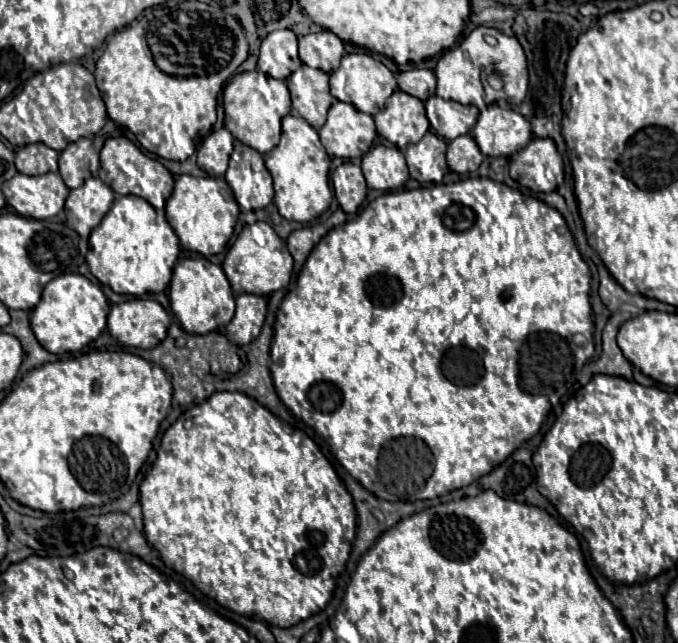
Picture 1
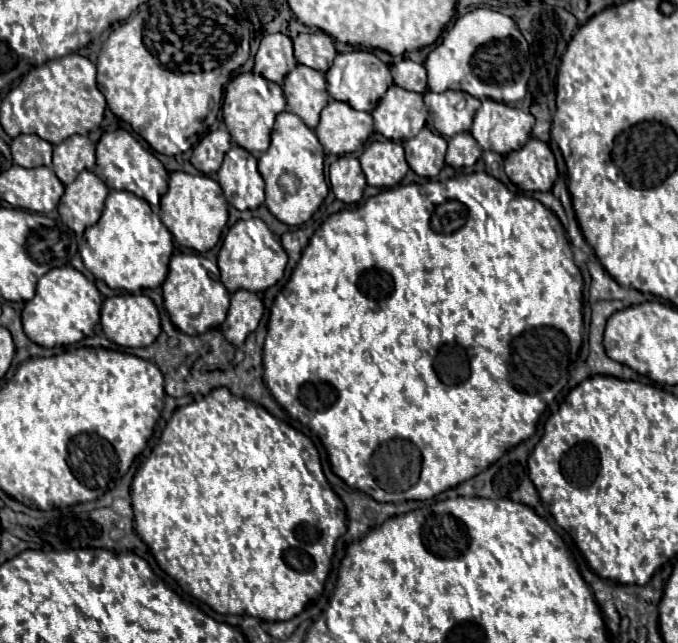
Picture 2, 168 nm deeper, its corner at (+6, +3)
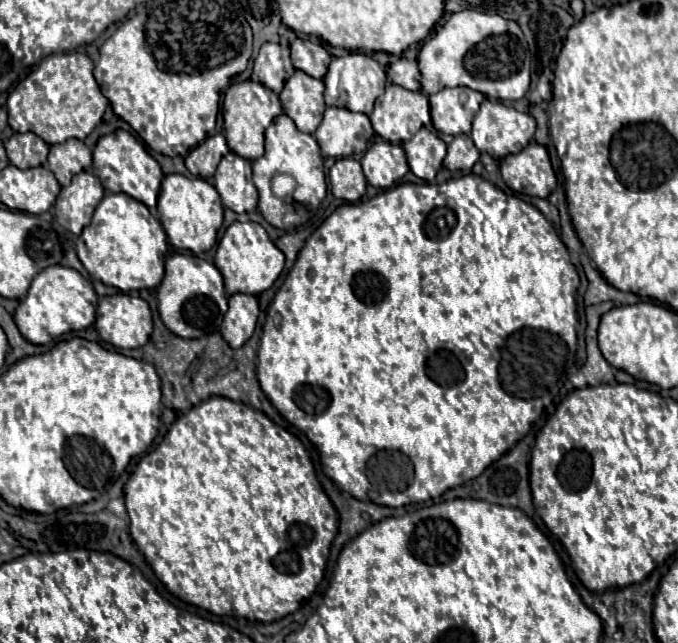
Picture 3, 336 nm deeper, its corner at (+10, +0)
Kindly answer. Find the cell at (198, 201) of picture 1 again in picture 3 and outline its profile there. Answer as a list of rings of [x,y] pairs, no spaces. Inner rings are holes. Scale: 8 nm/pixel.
[[[165,175],[161,183],[161,195],[157,199],[157,217],[173,247],[189,249],[197,255],[209,251],[215,245],[217,231],[223,223],[223,203],[221,197],[217,195],[217,189],[205,179]]]

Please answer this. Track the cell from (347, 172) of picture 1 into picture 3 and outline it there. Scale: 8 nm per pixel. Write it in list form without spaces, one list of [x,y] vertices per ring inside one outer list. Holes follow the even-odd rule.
[[[353,157],[337,159],[329,171],[329,181],[331,181],[333,195],[337,199],[351,201],[351,203],[359,201],[365,193],[365,187],[367,187],[361,163]]]

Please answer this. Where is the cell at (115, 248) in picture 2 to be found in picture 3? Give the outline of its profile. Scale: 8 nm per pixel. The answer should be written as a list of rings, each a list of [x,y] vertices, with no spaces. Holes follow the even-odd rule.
[[[107,193],[93,213],[93,225],[89,223],[82,233],[73,239],[77,256],[93,280],[117,287],[123,293],[157,287],[163,279],[163,265],[167,253],[167,235],[159,221],[151,217],[149,209],[125,193]]]

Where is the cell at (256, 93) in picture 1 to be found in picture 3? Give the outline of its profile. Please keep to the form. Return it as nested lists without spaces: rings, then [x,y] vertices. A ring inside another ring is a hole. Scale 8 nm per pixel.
[[[255,81],[233,83],[225,91],[225,99],[223,99],[225,139],[227,139],[227,145],[231,147],[231,151],[235,151],[237,155],[241,155],[245,159],[259,159],[263,155],[265,129],[281,113],[283,113],[283,109],[281,109],[279,97],[265,85],[255,83]]]

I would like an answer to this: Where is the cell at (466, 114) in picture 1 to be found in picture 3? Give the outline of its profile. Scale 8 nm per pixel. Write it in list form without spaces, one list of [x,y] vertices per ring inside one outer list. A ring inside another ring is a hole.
[[[469,87],[441,89],[429,97],[433,127],[443,135],[461,135],[471,131],[473,115],[480,108],[484,95]]]

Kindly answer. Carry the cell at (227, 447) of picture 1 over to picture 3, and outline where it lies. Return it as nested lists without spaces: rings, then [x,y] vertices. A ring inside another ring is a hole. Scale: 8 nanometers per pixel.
[[[209,397],[201,405],[181,413],[177,421],[171,425],[171,429],[167,431],[161,445],[139,461],[135,473],[129,477],[125,485],[124,494],[129,521],[131,521],[129,523],[131,539],[135,541],[139,551],[143,551],[155,575],[175,597],[183,599],[185,603],[207,609],[215,615],[231,615],[231,617],[243,617],[249,621],[271,623],[271,621],[283,619],[285,615],[295,613],[301,607],[301,603],[313,595],[319,581],[323,579],[329,547],[333,537],[337,535],[337,511],[329,501],[329,497],[325,495],[325,491],[321,489],[312,458],[303,443],[295,435],[277,427],[271,419],[265,417],[265,413],[225,397]]]

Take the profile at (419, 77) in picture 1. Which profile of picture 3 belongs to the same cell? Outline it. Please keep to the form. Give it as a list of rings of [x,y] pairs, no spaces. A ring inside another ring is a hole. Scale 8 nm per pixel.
[[[401,57],[397,63],[391,63],[387,67],[387,77],[391,83],[405,87],[409,91],[419,91],[421,89],[421,73],[417,69],[415,61],[407,61]]]

